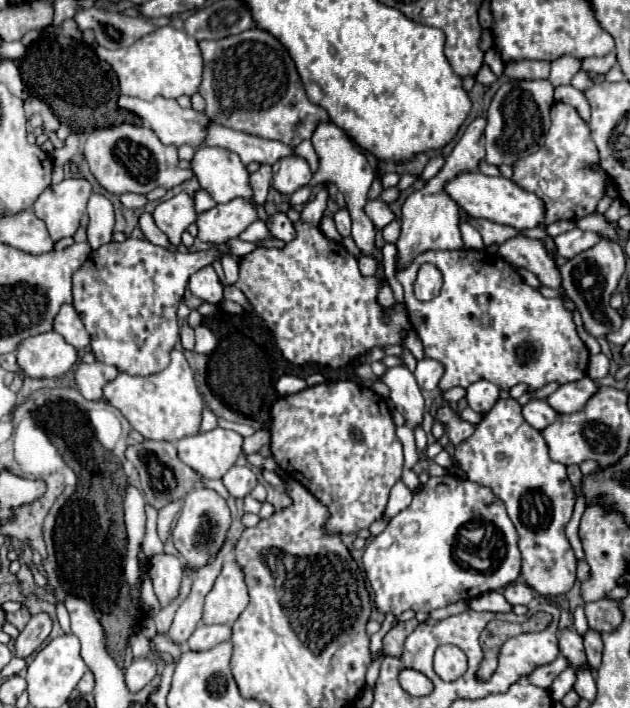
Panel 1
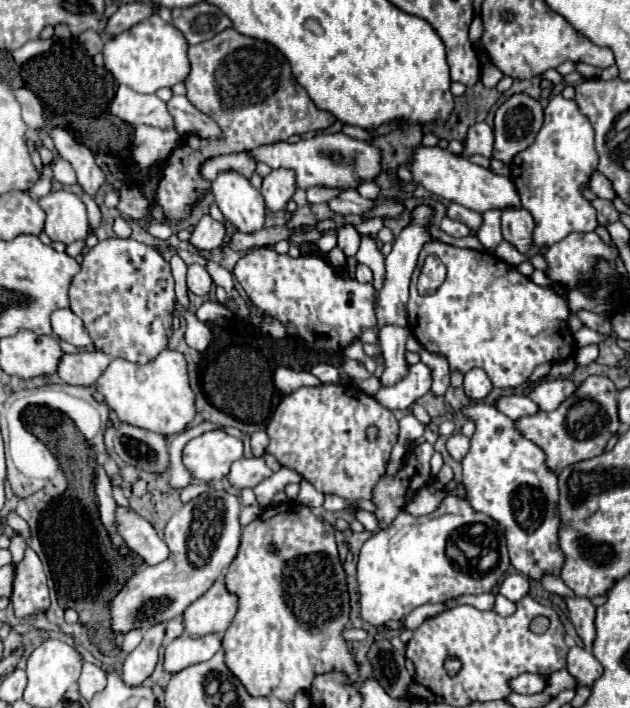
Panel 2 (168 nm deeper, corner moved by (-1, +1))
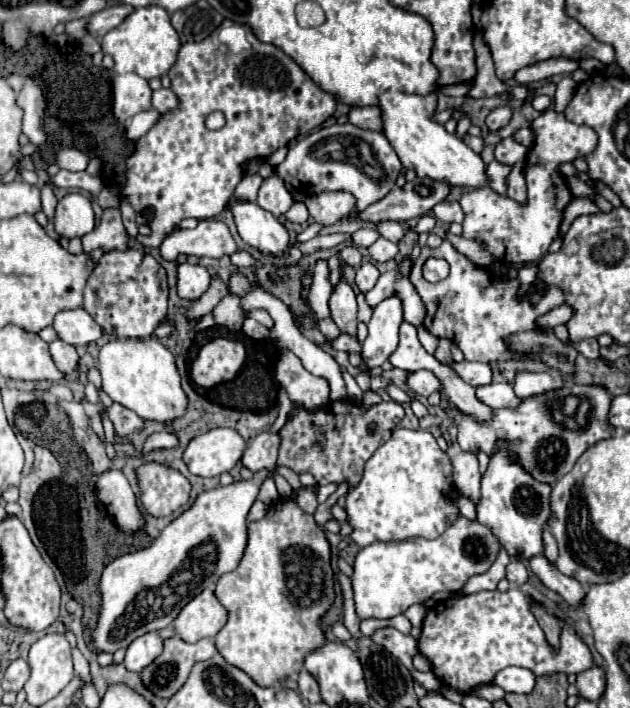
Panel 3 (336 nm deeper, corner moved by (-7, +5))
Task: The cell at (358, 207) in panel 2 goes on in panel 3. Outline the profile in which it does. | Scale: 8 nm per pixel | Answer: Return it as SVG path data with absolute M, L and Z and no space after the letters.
M322 192L318 196L310 196L304 202L308 206L310 218L322 226L330 226L338 222L342 216L352 212L356 200L348 196L348 192Z

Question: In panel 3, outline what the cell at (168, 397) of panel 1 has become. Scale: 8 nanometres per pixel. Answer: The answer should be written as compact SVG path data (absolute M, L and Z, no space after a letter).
M158 338L110 340L100 350L98 370L102 374L102 390L114 402L122 404L128 410L134 410L142 420L168 424L174 418L184 416L188 408L188 396L182 390L174 354L162 346Z

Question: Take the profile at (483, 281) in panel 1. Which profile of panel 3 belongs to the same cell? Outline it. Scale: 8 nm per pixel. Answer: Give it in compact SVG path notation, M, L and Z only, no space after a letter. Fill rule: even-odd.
M444 240L438 248L422 246L422 252L412 266L410 282L414 284L418 296L426 306L424 326L436 338L448 338L456 344L468 362L506 362L506 360L540 360L532 352L514 352L508 344L508 336L516 332L532 332L538 330L536 320L550 310L564 304L564 292L560 288L552 288L534 280L526 294L520 294L520 280L506 278L490 272L488 268L480 268L470 262L464 254L460 254L448 240ZM436 256L444 258L450 264L450 276L440 282L426 282L422 278L422 268L426 258ZM532 292L540 292L540 300L536 304L530 302Z

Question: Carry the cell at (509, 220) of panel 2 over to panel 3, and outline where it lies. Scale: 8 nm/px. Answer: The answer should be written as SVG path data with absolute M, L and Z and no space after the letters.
M514 164L510 176L508 176L508 198L526 204L526 182L524 182L524 164Z

